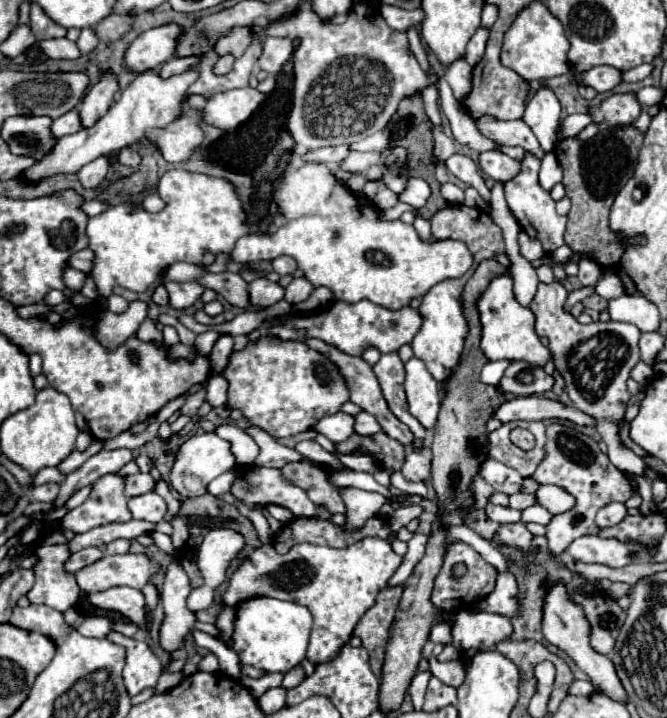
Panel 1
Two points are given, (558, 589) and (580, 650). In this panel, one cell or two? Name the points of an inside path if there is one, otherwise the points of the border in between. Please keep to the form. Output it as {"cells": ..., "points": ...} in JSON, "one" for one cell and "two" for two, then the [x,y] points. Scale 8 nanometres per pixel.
{"cells":"one","points":[[568,619]]}

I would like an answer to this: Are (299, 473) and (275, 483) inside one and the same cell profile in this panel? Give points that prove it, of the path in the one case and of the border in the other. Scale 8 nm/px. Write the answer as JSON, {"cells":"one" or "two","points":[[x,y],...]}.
{"cells":"two","points":[[280,469],[283,478],[286,478],[287,482],[294,483],[295,486],[306,491],[307,496],[311,499]]}

